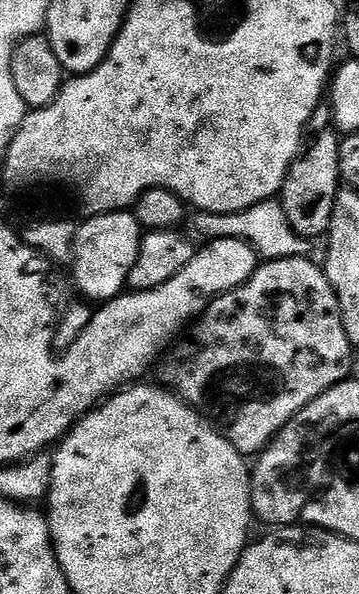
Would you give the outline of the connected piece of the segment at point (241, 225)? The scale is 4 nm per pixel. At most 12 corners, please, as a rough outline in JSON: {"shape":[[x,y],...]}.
{"shape":[[277,198],[193,216],[203,240],[243,239],[263,260],[311,254]]}

